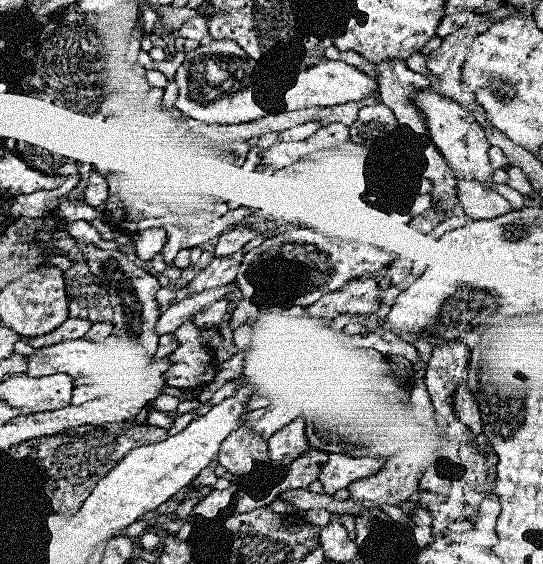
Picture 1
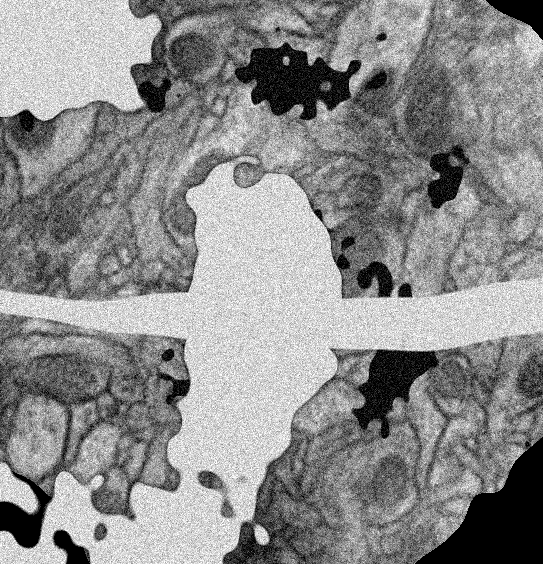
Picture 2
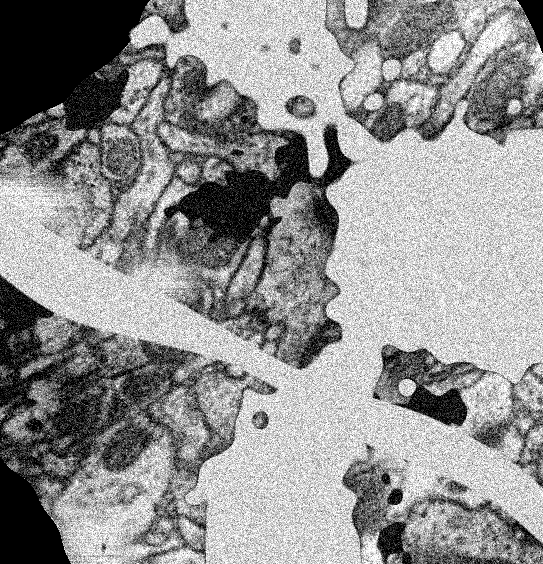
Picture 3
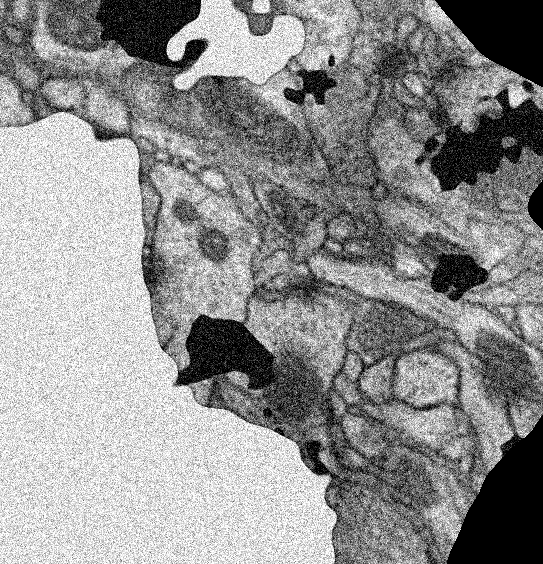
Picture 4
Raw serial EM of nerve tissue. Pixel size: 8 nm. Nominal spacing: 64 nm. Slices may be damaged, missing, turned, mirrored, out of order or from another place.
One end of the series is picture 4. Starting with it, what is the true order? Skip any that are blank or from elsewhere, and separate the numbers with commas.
4, 3, 2, 1

